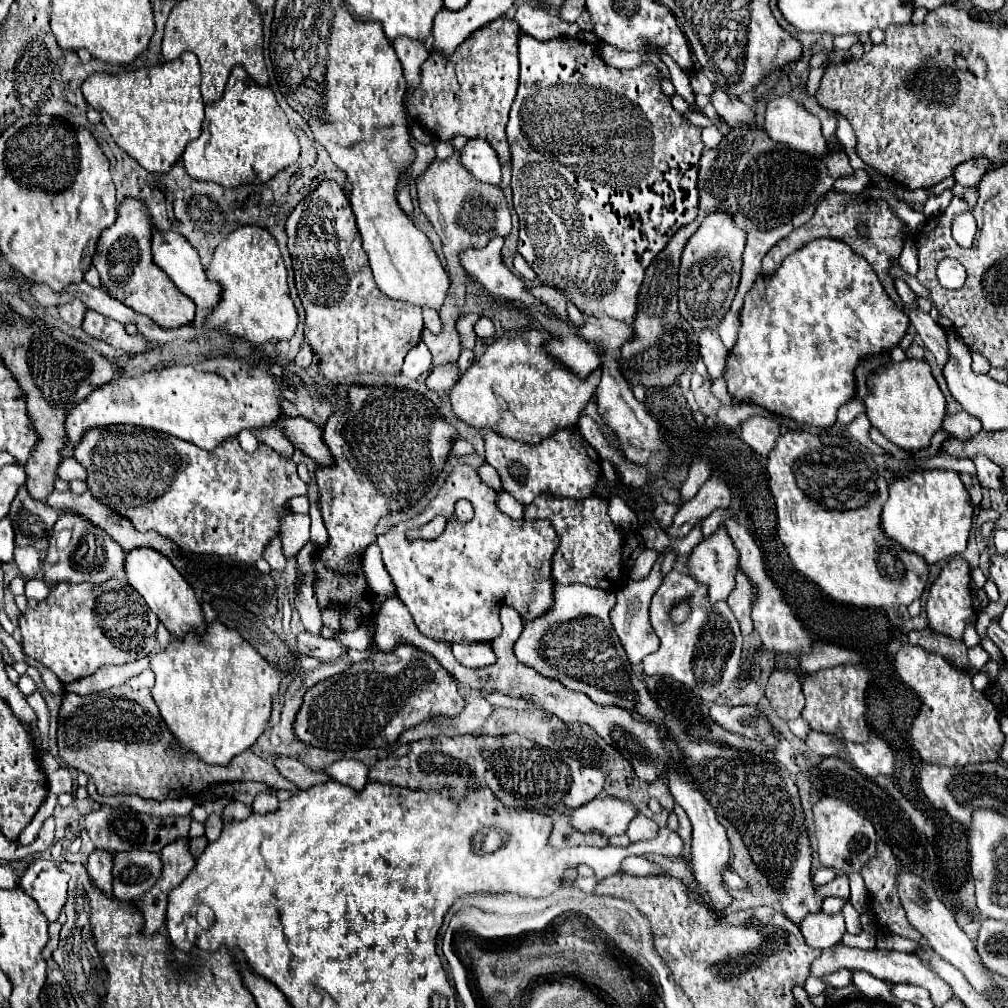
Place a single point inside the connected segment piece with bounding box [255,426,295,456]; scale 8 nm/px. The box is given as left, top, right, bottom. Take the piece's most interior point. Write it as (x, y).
(273, 436)

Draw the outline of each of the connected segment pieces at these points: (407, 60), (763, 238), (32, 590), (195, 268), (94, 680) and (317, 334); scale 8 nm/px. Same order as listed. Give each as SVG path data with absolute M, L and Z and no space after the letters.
M399 36L397 40L393 40L393 48L395 48L397 58L401 60L401 66L403 66L405 78L407 78L407 84L411 88L415 88L419 84L421 64L429 56L429 50L427 50L425 42L423 40L411 40L407 36Z
M783 224L781 228L773 228L773 230L751 230L751 232L747 234L747 246L745 246L745 252L743 252L741 282L739 282L735 300L733 300L733 304L731 304L731 310L733 310L733 312L739 312L739 310L741 310L745 294L751 290L753 282L759 278L763 256L765 256L779 240L783 240L791 230L793 230L793 224Z
M39 578L29 580L27 586L25 586L25 596L27 596L29 600L35 598L37 602L41 602L43 598L47 598L47 594L49 594L49 586L43 584L43 580L39 580Z
M155 230L155 234L153 234L153 256L155 256L153 258L155 264L175 282L175 286L183 294L187 294L189 298L193 298L193 302L197 304L197 308L211 310L221 300L221 286L217 282L213 282L213 280L207 278L197 250L193 250L193 246L181 234Z
M149 656L131 662L127 666L103 666L99 668L99 672L91 674L89 678L81 678L73 684L63 684L65 692L75 692L75 694L91 694L91 692L101 692L101 690L109 690L109 688L119 686L121 678L131 678L139 672L143 672L145 668L149 668Z
M323 180L289 214L287 236L289 236L287 246L297 272L295 284L303 284L303 288L297 286L297 290L303 308L307 312L305 338L311 344L313 352L319 354L321 358L319 366L321 374L325 374L333 384L339 384L347 376L357 376L361 372L383 374L383 376L399 374L407 352L421 340L423 332L421 308L407 304L403 300L393 300L377 288L369 268L367 254L361 246L361 234L357 230L355 214L351 212L351 204L343 188L335 180Z

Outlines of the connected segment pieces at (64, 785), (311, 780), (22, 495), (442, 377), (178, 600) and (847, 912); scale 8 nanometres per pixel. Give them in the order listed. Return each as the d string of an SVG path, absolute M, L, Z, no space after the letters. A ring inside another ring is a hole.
M61 766L59 770L55 770L53 774L47 776L49 780L49 792L53 794L61 794L61 792L73 792L73 780L71 780L71 772Z
M285 756L275 758L275 768L283 774L283 778L297 784L299 790L311 788L315 784L323 784L323 782L329 780L329 776L325 776L323 772L313 772L313 770L305 768L305 764L301 764L293 758L285 758Z
M19 488L9 518L15 528L17 546L33 546L37 552L45 552L49 548L49 538L53 524L57 522L57 512L45 502L33 500L25 488Z
M443 364L439 368L433 368L433 372L427 376L425 384L433 390L451 390L455 386L455 382L459 380L461 372L457 368L457 364Z
M133 548L125 554L125 574L129 584L145 598L149 608L159 616L161 624L169 628L175 638L183 638L191 628L205 628L201 606L195 598L193 588L175 570L175 566L155 548Z
M847 902L841 911L846 927L853 927L853 934L861 932L860 914L855 910L850 902Z

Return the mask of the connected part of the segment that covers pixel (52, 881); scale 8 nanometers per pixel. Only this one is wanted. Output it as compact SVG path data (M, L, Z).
M39 858L25 868L19 884L39 904L45 918L55 922L67 900L67 880L69 876L53 860Z

